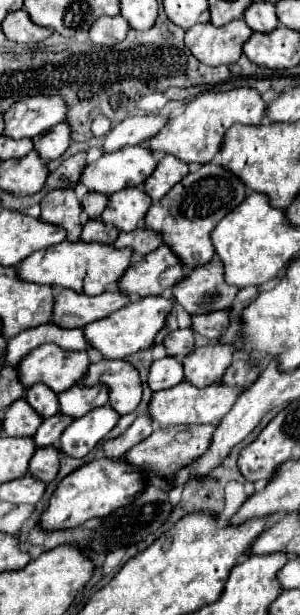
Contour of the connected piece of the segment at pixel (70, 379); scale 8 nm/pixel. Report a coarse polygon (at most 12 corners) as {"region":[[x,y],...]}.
{"region":[[45,343],[21,359],[25,387],[55,393],[77,385],[87,353]]}

